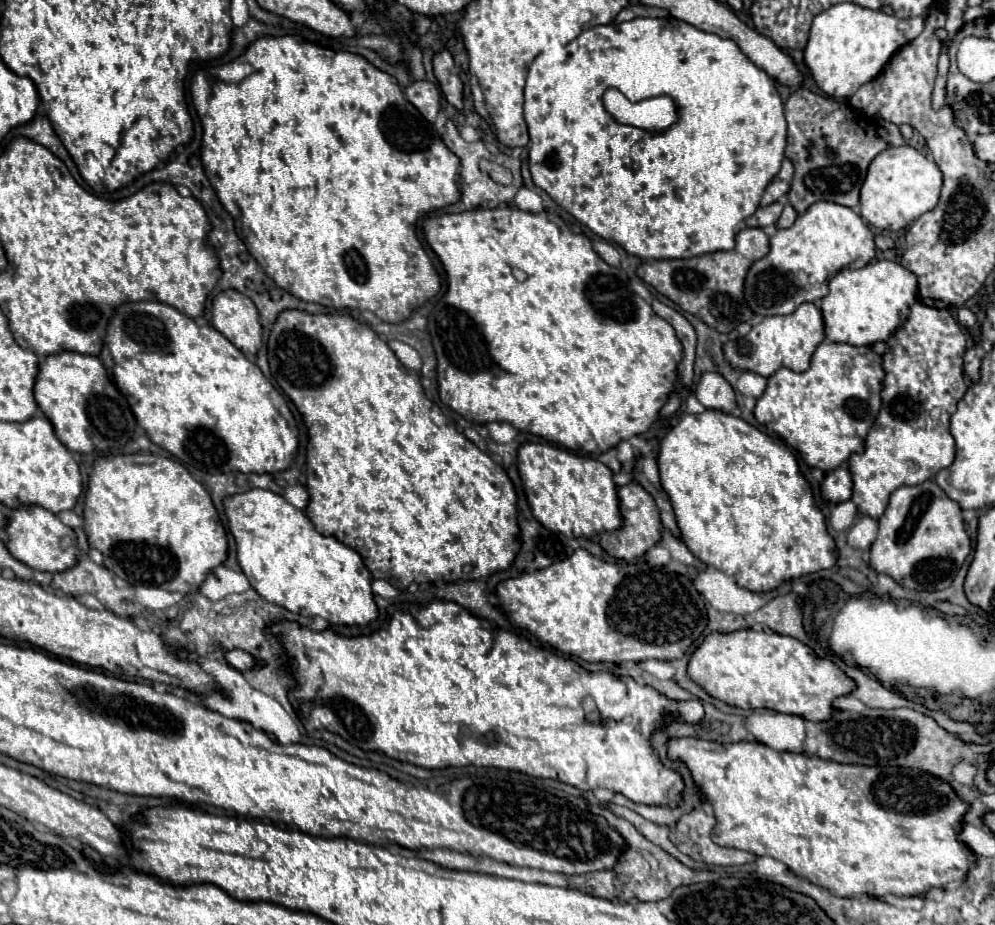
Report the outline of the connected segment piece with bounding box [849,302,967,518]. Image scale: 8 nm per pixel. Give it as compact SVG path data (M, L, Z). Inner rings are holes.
M915 302L909 310L905 324L887 340L889 352L883 354L883 390L881 390L881 410L867 434L865 450L861 454L851 454L849 472L853 478L851 500L861 514L879 518L885 512L889 494L899 486L915 486L933 478L939 470L947 468L955 458L955 440L949 432L949 418L957 408L957 402L965 396L967 384L963 378L963 354L967 348L967 338L959 322L949 310L939 310Z

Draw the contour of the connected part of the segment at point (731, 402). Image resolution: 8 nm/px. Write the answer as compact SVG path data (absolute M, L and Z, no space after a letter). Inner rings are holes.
M703 372L693 394L705 408L723 412L731 412L735 408L735 392L731 384L717 372Z

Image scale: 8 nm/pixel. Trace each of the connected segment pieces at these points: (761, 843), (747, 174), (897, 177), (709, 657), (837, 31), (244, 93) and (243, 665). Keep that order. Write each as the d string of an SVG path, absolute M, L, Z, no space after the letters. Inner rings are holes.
M691 736L669 738L667 740L667 758L685 762L701 796L711 804L713 814L717 818L717 824L715 824L715 830L711 836L715 840L715 844L745 850L755 856L771 856L771 858L783 862L797 876L831 890L835 896L847 896L847 898L853 898L859 894L865 894L865 896L883 896L883 894L915 896L929 888L941 888L949 882L961 882L971 868L971 862L967 860L967 854L963 850L963 842L957 838L957 824L961 822L961 818L969 806L959 800L959 796L953 792L953 788L947 782L943 782L927 772L911 770L911 768L897 768L897 770L887 772L885 768L879 768L879 766L839 764L839 762L831 762L831 760L823 760L823 758L807 756L807 754L797 754L797 752L777 752L761 742L733 742L725 748L723 744L715 744L715 742L691 738Z
M633 18L633 20L621 22L621 24L603 24L603 26L595 26L595 28L581 32L573 42L565 44L563 50L541 52L531 62L529 74L527 74L525 122L527 122L529 138L531 138L528 164L535 186L545 190L561 208L565 208L569 214L573 214L581 224L585 224L597 236L623 246L630 255L643 258L643 260L693 258L693 256L711 254L717 250L733 250L735 236L737 236L743 220L757 210L763 190L767 188L767 184L773 180L773 176L781 168L783 150L785 150L785 134L787 134L783 102L779 98L775 82L761 68L757 68L739 50L739 46L733 40L725 40L711 32L703 32L677 18Z
M889 146L879 152L869 164L861 186L861 216L881 230L901 230L917 220L923 212L933 210L941 192L941 172L935 162L919 150L905 146Z
M743 628L739 632L711 632L705 636L701 646L693 652L687 664L687 674L693 682L697 682L709 696L737 708L767 708L783 714L797 714L807 720L819 722L827 720L833 714L833 700L849 694L855 688L855 682L847 678L831 660L817 658L809 646L801 644L791 636L757 632L751 628Z
M835 4L829 10L821 12L815 16L813 24L811 24L811 32L809 32L809 42L803 50L803 62L807 64L817 88L835 98L835 100L843 100L843 98L851 98L863 84L875 80L875 76L879 76L879 72L885 68L887 60L907 42L915 40L915 36L919 36L919 32L923 32L925 28L925 16L917 16L917 18L895 18L895 16L887 16L885 12L875 12L869 8L861 8L857 4Z
M259 36L239 58L215 68L211 66L197 70L191 78L191 98L203 124L201 160L205 174L215 188L223 208L233 216L237 236L247 244L251 256L259 262L267 276L275 280L277 286L301 300L317 302L327 308L371 310L385 322L405 320L415 306L421 306L425 300L439 292L439 274L435 272L431 258L425 254L421 242L417 240L415 228L411 226L423 212L443 208L459 200L459 158L443 144L433 128L427 126L427 120L419 116L419 110L403 96L395 76L375 68L367 58L359 54L323 48L299 36Z
M241 650L227 652L225 658L227 658L227 662L229 662L233 668L237 668L237 670L247 670L247 668L251 668L251 666L255 664L255 660L253 660L247 652L241 652Z

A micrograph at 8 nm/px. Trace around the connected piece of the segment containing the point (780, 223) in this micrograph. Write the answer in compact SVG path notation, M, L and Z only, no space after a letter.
M785 204L785 208L783 208L783 214L779 216L779 220L777 220L777 228L789 228L793 222L795 222L795 218L797 218L797 212L795 212L795 208L791 206L791 204Z

